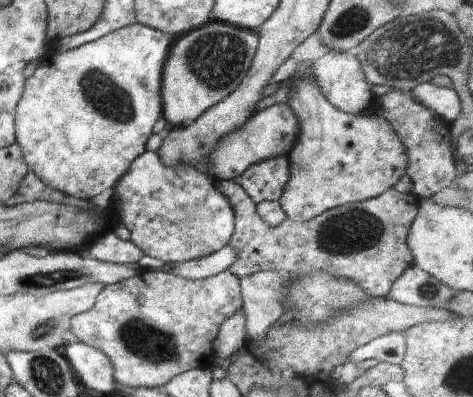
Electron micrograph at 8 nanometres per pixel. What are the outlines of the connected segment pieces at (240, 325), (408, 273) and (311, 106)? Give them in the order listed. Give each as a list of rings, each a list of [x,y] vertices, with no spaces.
[[[240,306],[240,310],[236,311],[236,316],[228,318],[228,322],[224,322],[218,330],[215,340],[216,357],[227,360],[238,348],[241,348],[248,338],[246,328],[248,326],[246,326],[244,306]]]
[[[412,264],[396,279],[388,296],[408,306],[446,309],[454,290]]]
[[[299,64],[289,106],[300,120],[300,136],[287,154],[290,180],[279,200],[287,218],[310,220],[344,204],[376,198],[406,175],[406,146],[388,120],[338,110],[322,94],[310,64]]]

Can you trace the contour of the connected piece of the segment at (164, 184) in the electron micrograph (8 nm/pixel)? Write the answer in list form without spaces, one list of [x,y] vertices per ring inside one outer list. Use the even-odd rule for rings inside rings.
[[[144,150],[143,154],[138,156],[128,172],[124,172],[124,176],[120,176],[120,180],[116,182],[116,186],[113,187],[112,194],[112,209],[111,212],[115,213],[122,224],[128,228],[131,232],[131,241],[141,250],[142,254],[160,258],[163,262],[184,262],[184,260],[196,260],[196,258],[202,258],[206,255],[212,254],[221,248],[224,248],[230,242],[232,234],[234,232],[234,211],[232,210],[232,204],[228,202],[226,196],[222,196],[216,188],[217,179],[212,177],[208,172],[201,170],[199,167],[190,166],[190,164],[178,164],[178,166],[164,166],[164,162],[160,160],[158,153],[150,150]]]

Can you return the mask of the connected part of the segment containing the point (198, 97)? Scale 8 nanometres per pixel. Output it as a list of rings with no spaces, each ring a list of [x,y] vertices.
[[[208,22],[180,36],[162,69],[162,116],[169,128],[182,127],[200,118],[238,88],[248,76],[258,46],[258,34],[222,22]]]

